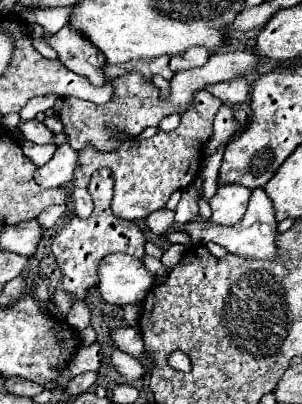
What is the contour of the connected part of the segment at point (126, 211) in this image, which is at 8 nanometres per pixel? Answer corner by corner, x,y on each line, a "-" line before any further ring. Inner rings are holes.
199,91
195,95
195,107
181,117
181,125
171,131
163,133
159,131
151,139
135,141
125,139
119,149
109,153
99,153
93,147
85,147
79,151
79,167
75,169
75,189
73,189
73,209
79,217
91,215
91,195
87,191
91,175
99,167
109,167
115,177
115,197
111,201
111,207
115,215
131,221
145,219
149,213
163,209
169,197
175,191
183,191
189,183
193,183
199,177
201,169
201,157
203,157
203,145
213,133
213,119
223,105
221,99
211,95
209,91

